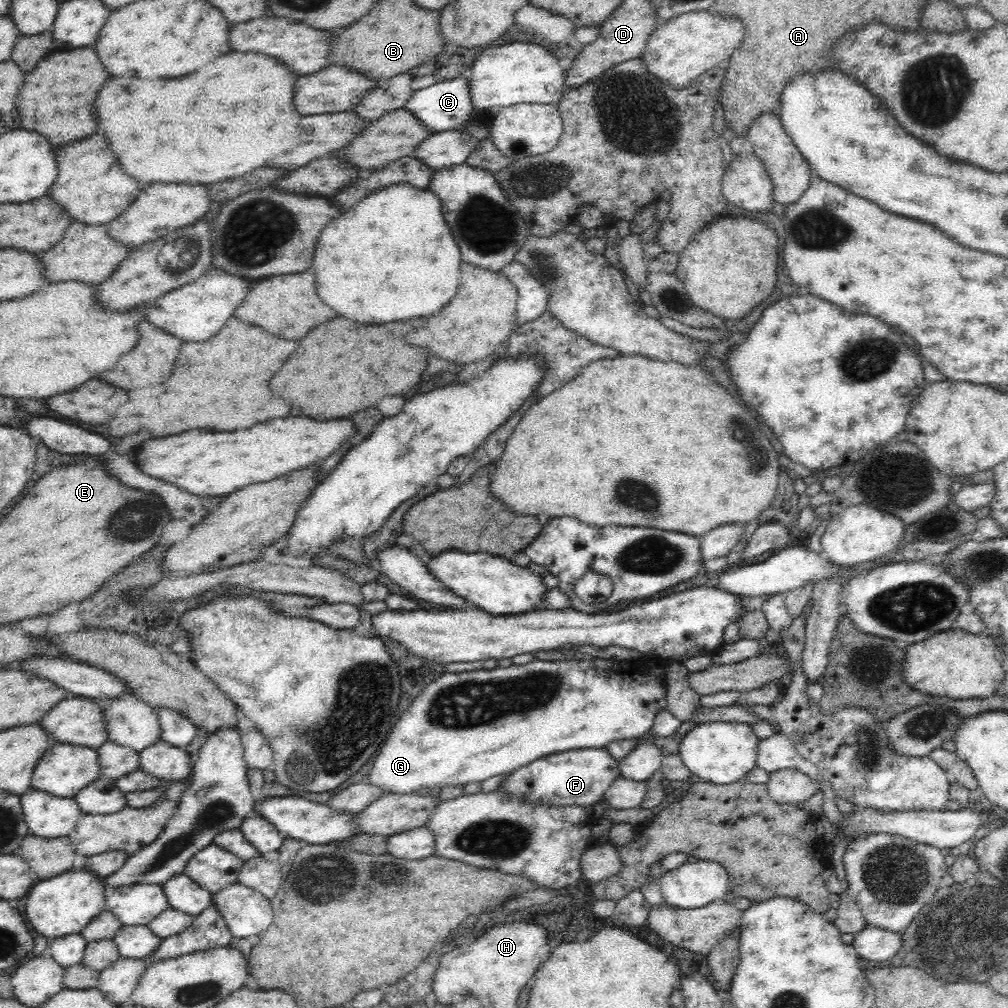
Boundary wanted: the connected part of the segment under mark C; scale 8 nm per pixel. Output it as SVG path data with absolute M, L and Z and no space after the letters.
M462 77L446 79L417 90L405 104L405 108L413 112L413 115L434 133L461 129L476 112L476 108L471 103L469 79Z

